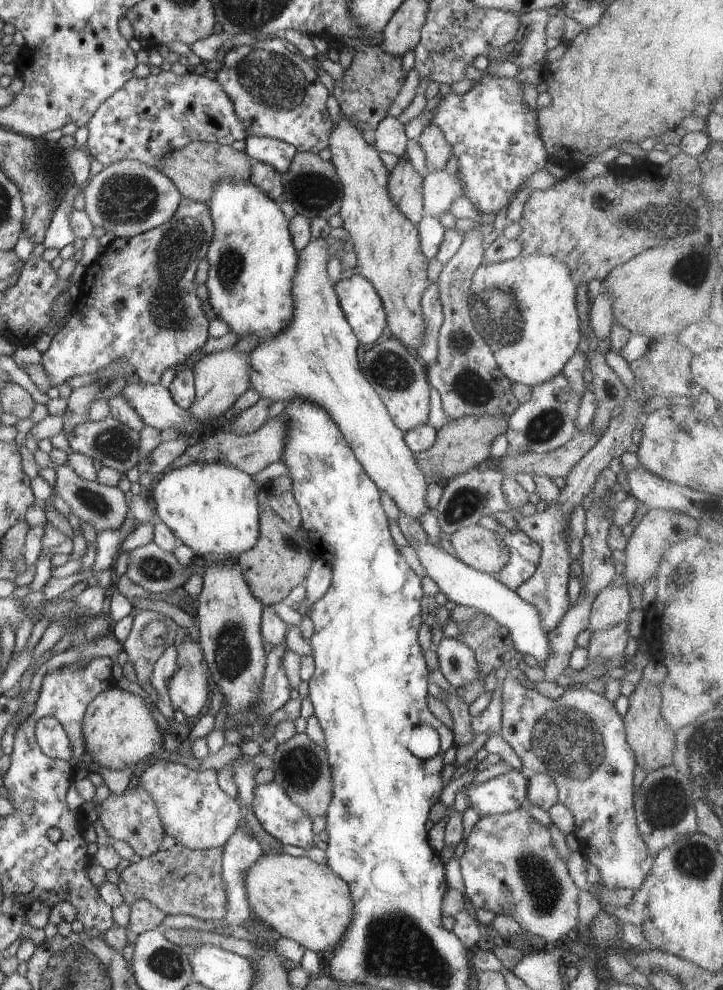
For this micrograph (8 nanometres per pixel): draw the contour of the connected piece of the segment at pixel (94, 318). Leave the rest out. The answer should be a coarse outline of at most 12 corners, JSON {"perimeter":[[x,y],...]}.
{"perimeter":[[207,204],[114,239],[40,364],[146,385],[209,339]]}

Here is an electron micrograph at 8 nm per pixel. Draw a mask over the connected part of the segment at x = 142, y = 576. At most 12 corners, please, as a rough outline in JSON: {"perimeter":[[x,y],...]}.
{"perimeter":[[151,541],[124,575],[151,593],[182,590],[192,572]]}

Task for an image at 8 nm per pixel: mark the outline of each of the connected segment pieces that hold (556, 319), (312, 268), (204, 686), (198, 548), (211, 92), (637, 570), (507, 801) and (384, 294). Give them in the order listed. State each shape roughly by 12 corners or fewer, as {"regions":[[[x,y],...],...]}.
{"regions":[[[557,258],[480,265],[478,334],[512,384],[578,351],[576,285]],[[325,240],[299,253],[291,326],[250,389],[325,408],[404,515],[428,484],[356,357]],[[177,646],[167,686],[174,710],[201,717],[210,704],[201,646]],[[197,462],[159,476],[154,512],[201,558],[259,537],[259,490]],[[132,77],[88,121],[103,166],[247,138],[213,79]],[[650,509],[627,539],[619,569],[626,586],[657,578],[678,541],[698,534],[697,520]],[[511,769],[468,788],[480,816],[524,809],[530,773]],[[343,118],[329,138],[340,216],[390,334],[425,338],[428,259],[390,172]]]}

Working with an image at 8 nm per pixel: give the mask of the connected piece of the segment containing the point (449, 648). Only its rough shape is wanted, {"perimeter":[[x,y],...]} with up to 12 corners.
{"perimeter":[[445,637],[439,670],[459,690],[481,680],[474,651]]}

